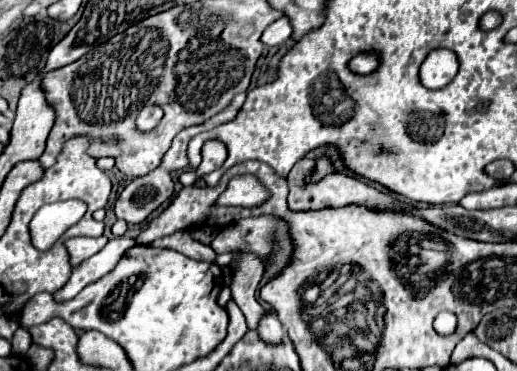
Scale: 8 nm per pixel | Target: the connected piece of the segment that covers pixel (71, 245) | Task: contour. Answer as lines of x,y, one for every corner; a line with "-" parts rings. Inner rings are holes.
68,238
64,242
64,246
70,254
70,264
72,266
78,266
86,258
90,258
92,252
98,252
98,248
100,248
98,238

